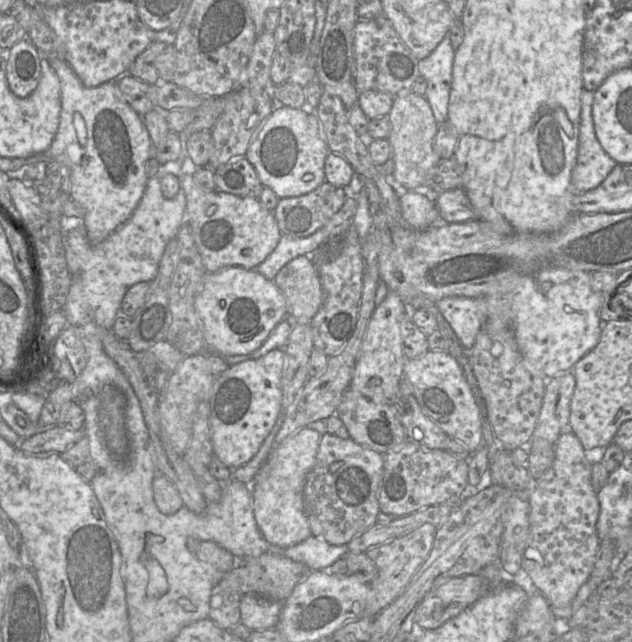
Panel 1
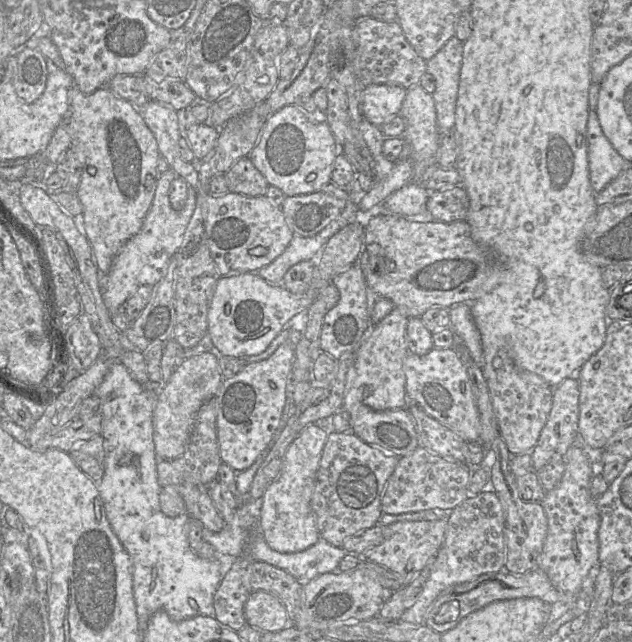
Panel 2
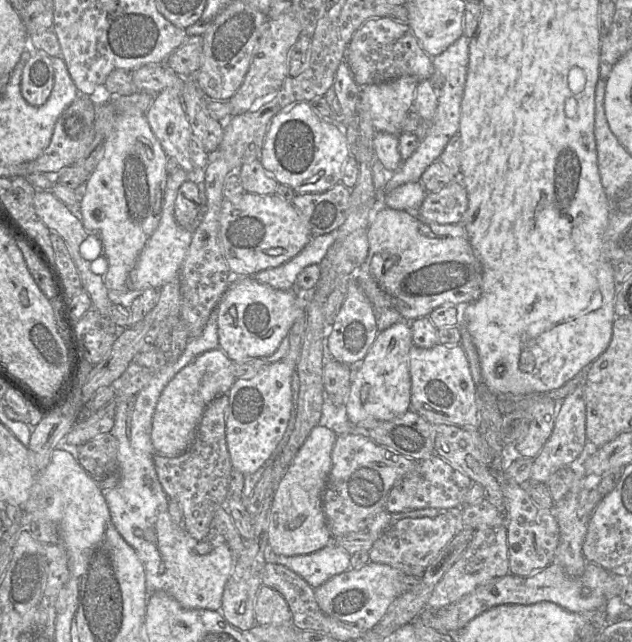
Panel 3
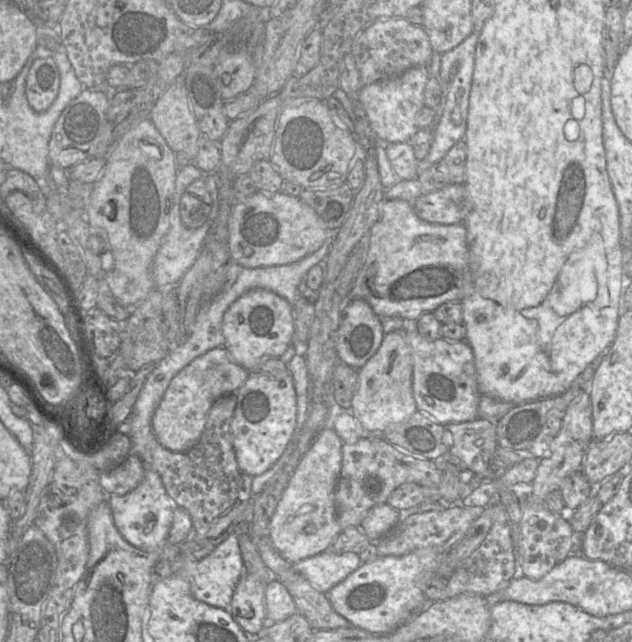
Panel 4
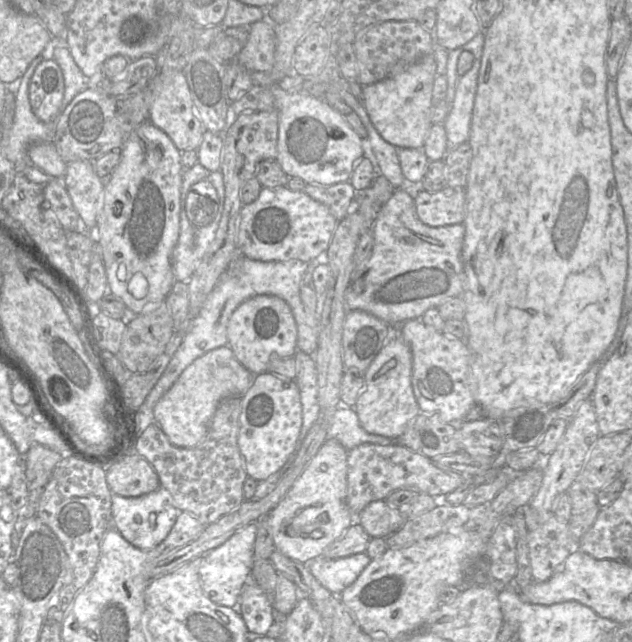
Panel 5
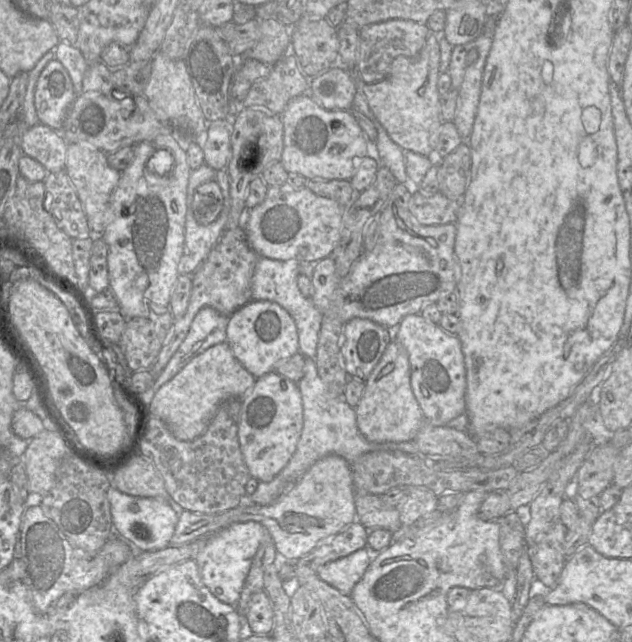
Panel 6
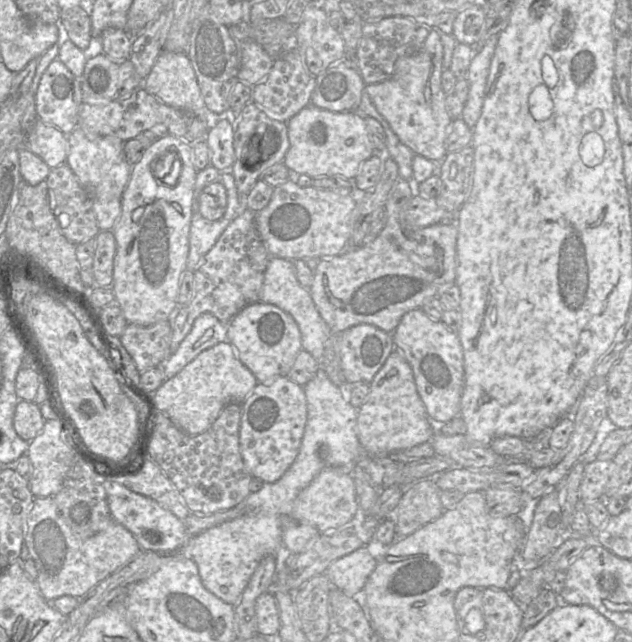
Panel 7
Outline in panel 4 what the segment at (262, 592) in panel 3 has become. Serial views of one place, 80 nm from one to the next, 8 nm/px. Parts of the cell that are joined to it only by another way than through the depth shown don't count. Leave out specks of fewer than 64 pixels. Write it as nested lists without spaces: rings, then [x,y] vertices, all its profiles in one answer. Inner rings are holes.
[[[274,577],[265,588],[266,619],[271,623],[285,620],[297,612],[295,603],[286,587]]]

